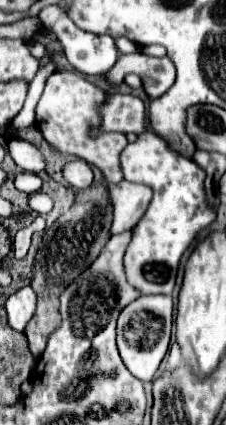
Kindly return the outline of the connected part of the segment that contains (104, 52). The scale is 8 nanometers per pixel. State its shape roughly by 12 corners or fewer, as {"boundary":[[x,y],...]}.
{"boundary":[[42,17],[76,71],[104,75],[118,49],[112,37],[82,31],[70,17]]}

